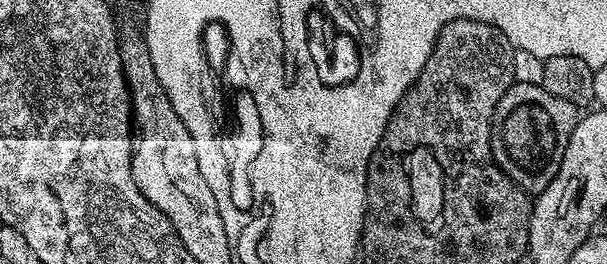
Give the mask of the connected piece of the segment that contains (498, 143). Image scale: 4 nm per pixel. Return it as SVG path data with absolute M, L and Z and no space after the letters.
M512 83L511 88L497 101L493 121L491 122L491 152L495 163L509 176L522 191L536 196L542 193L557 177L557 169L563 160L565 149L569 145L569 137L581 118L580 108L561 97L553 97L541 85L525 85Z

